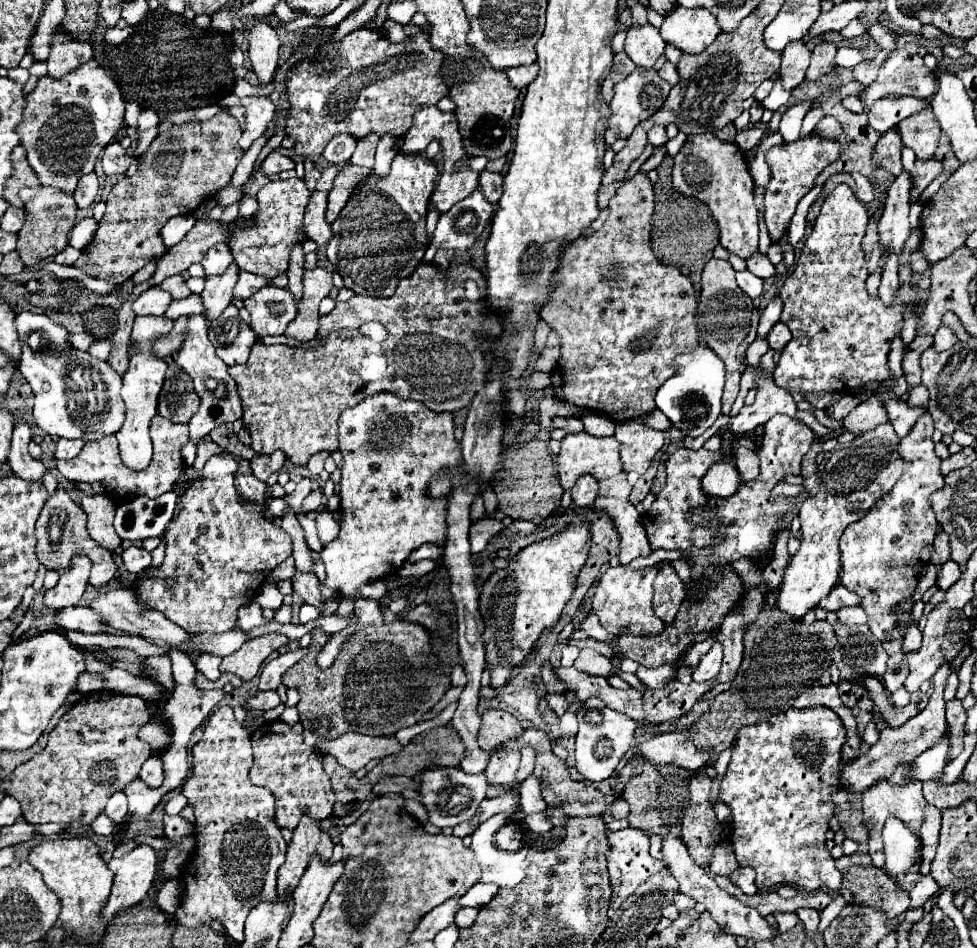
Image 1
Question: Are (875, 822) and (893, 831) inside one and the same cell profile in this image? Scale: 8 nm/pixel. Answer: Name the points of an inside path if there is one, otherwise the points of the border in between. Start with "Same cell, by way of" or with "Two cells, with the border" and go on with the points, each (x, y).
Two cells, with the border (884, 869), (886, 857), (882, 832), (890, 816), (895, 816), (898, 820), (901, 820), (906, 825), (906, 828), (913, 830), (913, 833), (919, 837)

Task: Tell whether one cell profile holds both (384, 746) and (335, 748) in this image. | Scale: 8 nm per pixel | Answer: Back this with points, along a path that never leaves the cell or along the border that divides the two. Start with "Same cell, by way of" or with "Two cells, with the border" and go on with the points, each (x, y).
Same cell, by way of (360, 741)

